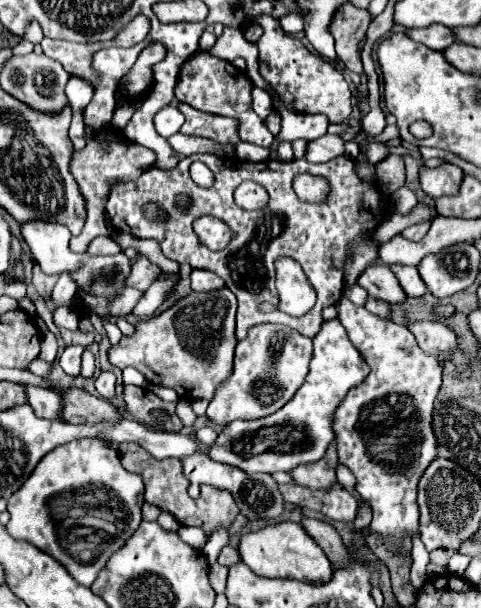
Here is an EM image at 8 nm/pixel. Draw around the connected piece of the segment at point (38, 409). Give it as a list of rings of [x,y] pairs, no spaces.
[[[24,385],[24,391],[26,391],[26,399],[28,399],[30,407],[34,409],[36,416],[47,419],[62,419],[62,401],[56,391],[36,387],[36,385]]]

